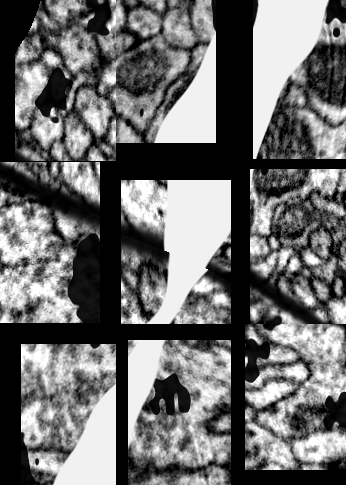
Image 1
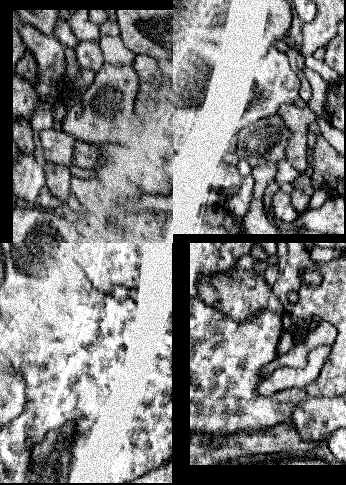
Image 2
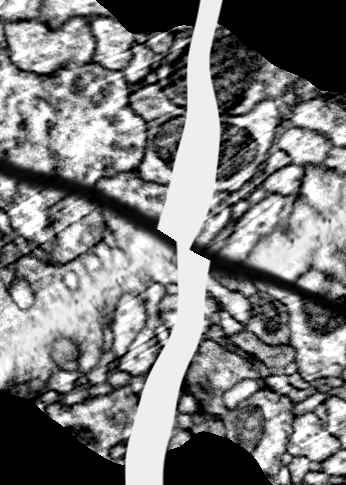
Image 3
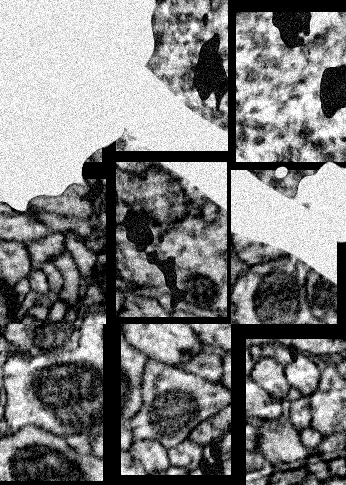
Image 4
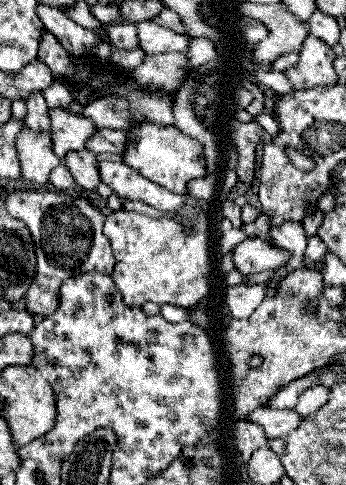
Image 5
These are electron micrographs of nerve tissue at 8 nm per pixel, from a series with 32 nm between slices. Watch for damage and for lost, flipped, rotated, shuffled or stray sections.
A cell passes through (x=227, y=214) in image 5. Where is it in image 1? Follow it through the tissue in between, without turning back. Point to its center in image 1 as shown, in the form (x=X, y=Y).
(x=302, y=290)

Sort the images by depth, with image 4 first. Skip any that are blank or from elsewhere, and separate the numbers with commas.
4, 1, 2, 3, 5

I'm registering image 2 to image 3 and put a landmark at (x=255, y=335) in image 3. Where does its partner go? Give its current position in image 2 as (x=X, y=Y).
(x=283, y=149)

